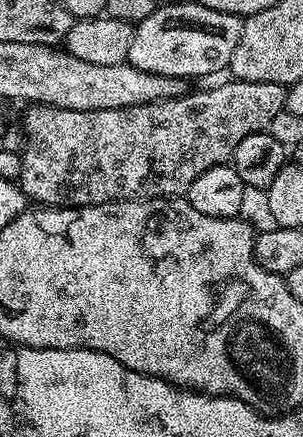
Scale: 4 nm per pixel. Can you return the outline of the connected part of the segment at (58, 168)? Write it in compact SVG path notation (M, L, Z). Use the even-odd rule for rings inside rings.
M228 81L210 90L187 92L182 98L131 108L75 112L54 106L30 105L25 114L25 150L20 151L22 192L30 203L45 208L98 206L104 202L188 195L191 184L195 184L207 168L224 166L232 159L235 144L239 144L243 136L268 131L271 120L285 109L287 90L284 86Z

